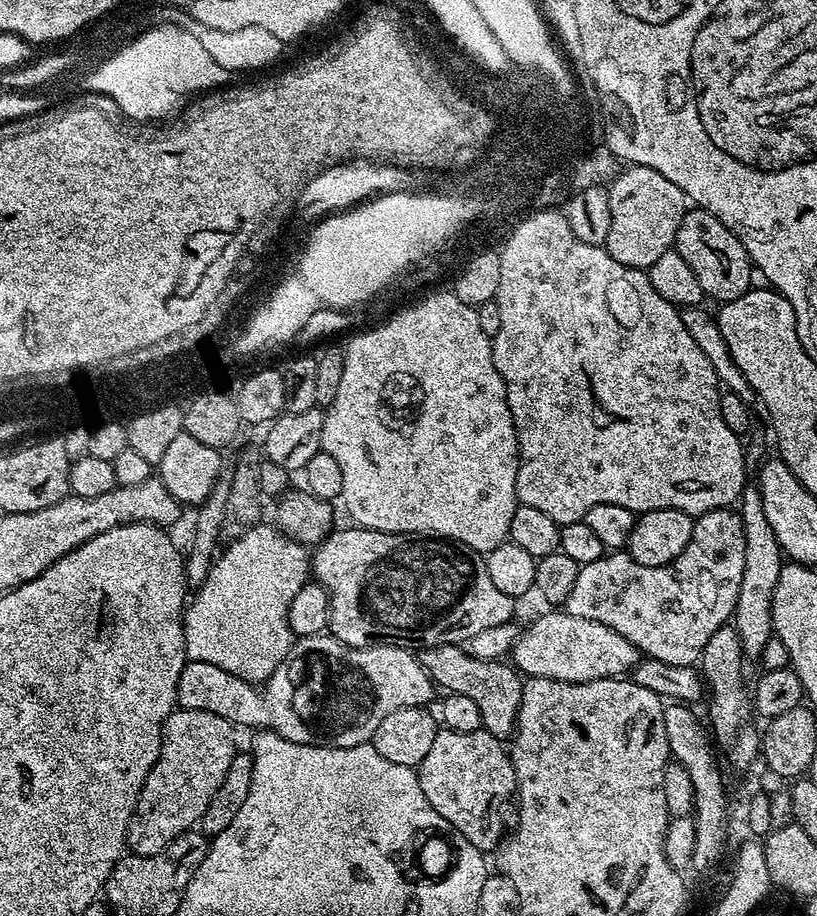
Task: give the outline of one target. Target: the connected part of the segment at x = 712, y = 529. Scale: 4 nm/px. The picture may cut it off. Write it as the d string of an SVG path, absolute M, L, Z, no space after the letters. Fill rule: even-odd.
M719 508L701 512L695 517L686 550L682 550L682 554L666 566L642 566L624 550L609 551L598 558L598 562L580 565L566 610L578 618L590 618L590 622L610 626L610 630L622 634L622 638L626 638L626 642L630 642L647 659L691 668L701 659L712 635L733 619L745 566L746 534L742 530L739 511Z

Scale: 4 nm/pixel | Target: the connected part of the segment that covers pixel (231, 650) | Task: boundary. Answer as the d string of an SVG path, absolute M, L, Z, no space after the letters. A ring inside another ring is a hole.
M261 522L255 524L254 527L246 529L243 534L237 536L235 540L227 545L228 549L221 551L212 562L208 577L199 588L195 589L194 596L196 598L188 605L188 611L183 618L184 622L184 649L190 654L191 660L198 662L210 662L214 666L222 666L222 670L230 670L230 674L234 674L243 680L253 682L263 682L270 678L270 674L274 674L274 670L282 662L282 658L288 656L288 651L293 646L294 637L290 626L288 625L288 611L290 610L290 602L294 598L294 594L298 594L298 590L302 590L304 584L310 580L310 552L303 544L292 540L283 532L277 530L271 523Z

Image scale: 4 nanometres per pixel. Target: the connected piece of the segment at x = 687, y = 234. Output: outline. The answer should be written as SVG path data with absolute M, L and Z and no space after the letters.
M693 207L685 211L678 234L675 235L674 249L696 274L707 299L712 298L716 300L715 303L721 304L733 301L751 289L749 280L754 266L748 251L716 215L704 208Z

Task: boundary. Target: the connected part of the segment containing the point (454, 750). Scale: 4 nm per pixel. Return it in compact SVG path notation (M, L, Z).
M441 727L426 758L418 765L418 775L426 802L430 802L470 846L485 854L499 849L506 832L504 807L516 792L516 771L505 741L485 732L483 727L470 734L458 734L458 730Z

